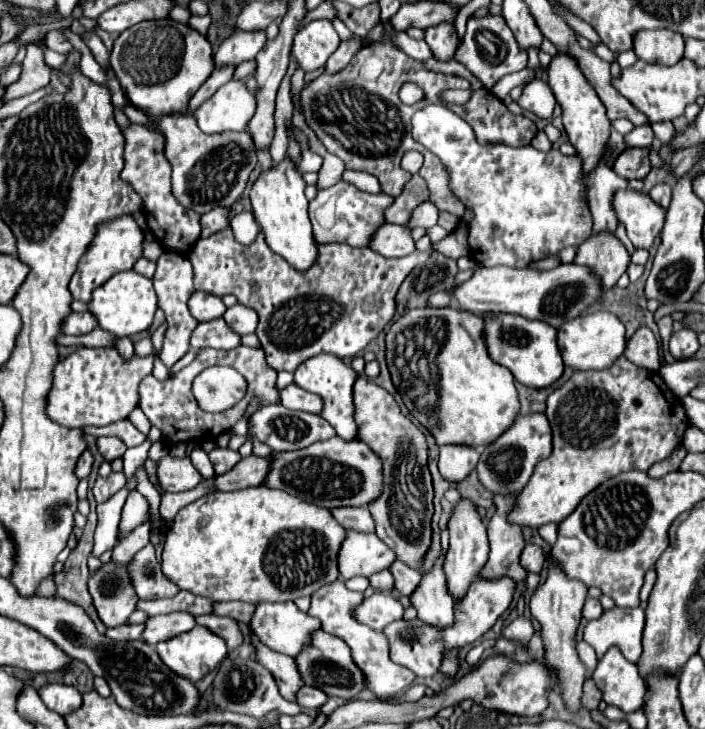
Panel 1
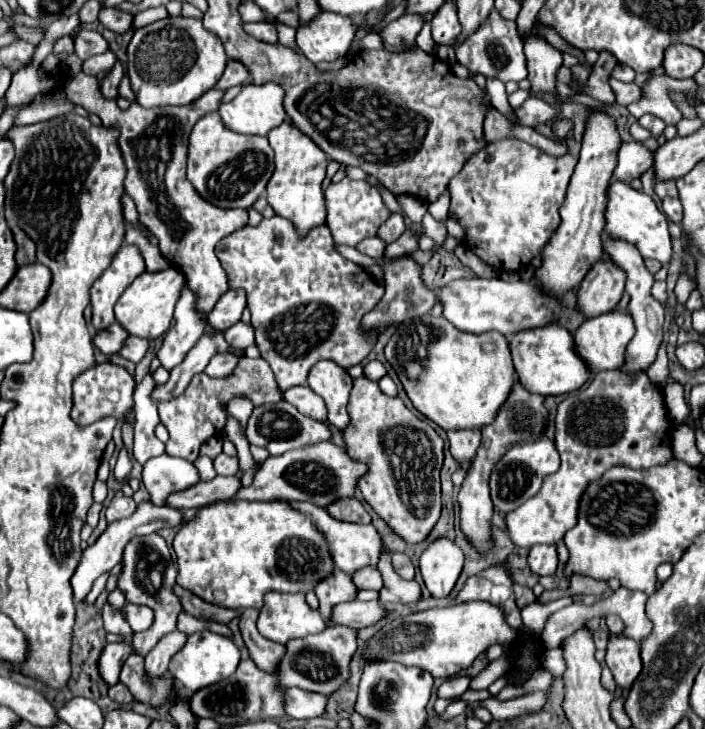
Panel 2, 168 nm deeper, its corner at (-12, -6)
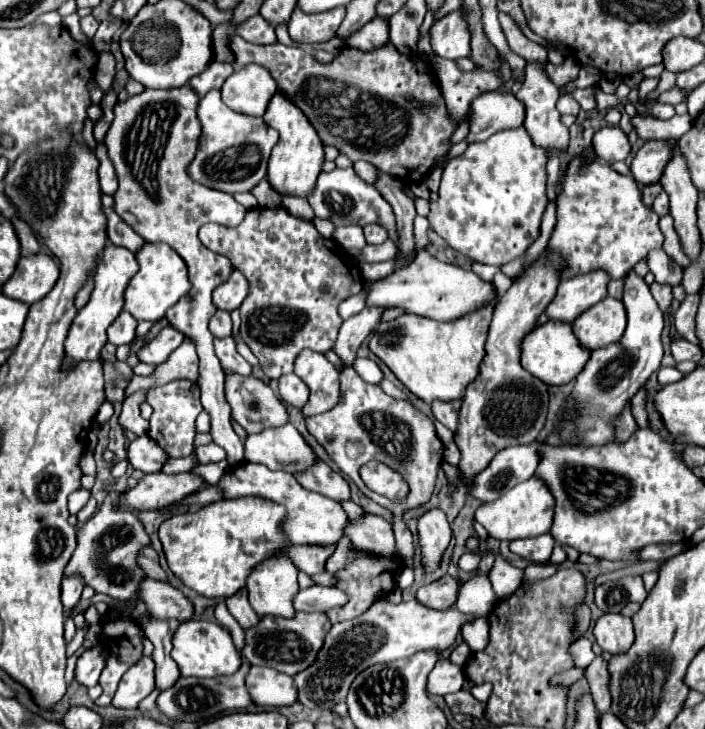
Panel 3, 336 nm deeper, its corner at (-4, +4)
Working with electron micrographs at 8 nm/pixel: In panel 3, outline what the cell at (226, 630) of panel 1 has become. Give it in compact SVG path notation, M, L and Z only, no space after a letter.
M152 578L144 580L144 596L140 596L148 610L158 620L178 620L186 622L194 616L194 604L174 586L160 584Z

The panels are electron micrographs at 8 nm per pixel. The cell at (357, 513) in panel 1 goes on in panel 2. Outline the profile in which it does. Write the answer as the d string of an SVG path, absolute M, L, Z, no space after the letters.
M340 498L340 502L332 502L332 506L326 508L334 518L344 522L358 522L358 524L370 524L370 514L362 506L358 498Z

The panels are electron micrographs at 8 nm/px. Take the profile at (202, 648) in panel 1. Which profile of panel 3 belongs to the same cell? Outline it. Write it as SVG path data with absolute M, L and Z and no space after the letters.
M188 620L182 622L172 640L172 658L180 668L182 676L196 676L196 678L216 678L216 676L230 676L240 668L240 656L232 646L230 632L214 622L198 622Z

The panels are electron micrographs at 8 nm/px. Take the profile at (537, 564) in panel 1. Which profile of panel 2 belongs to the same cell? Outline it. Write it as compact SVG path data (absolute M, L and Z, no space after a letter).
M534 546L528 554L528 566L538 576L552 576L558 568L558 552L556 546Z

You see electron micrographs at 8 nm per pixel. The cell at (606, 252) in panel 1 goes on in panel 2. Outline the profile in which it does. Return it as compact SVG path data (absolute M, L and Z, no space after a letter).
M598 260L596 266L590 268L576 292L576 308L588 320L610 312L618 306L624 294L624 284L624 272L614 262Z

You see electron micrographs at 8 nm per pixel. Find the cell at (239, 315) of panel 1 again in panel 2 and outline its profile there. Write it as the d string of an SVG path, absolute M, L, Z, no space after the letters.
M236 322L228 330L224 330L224 340L238 350L246 350L248 346L254 344L254 328L244 322Z

